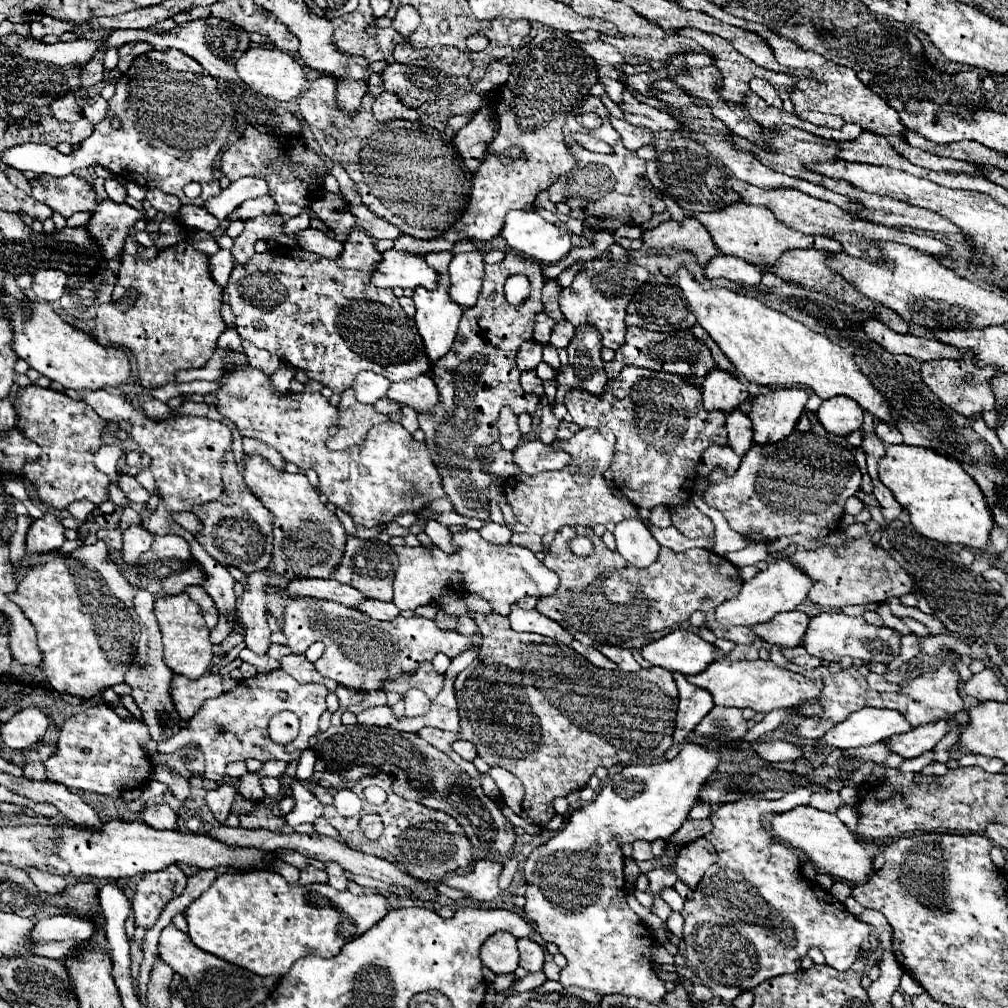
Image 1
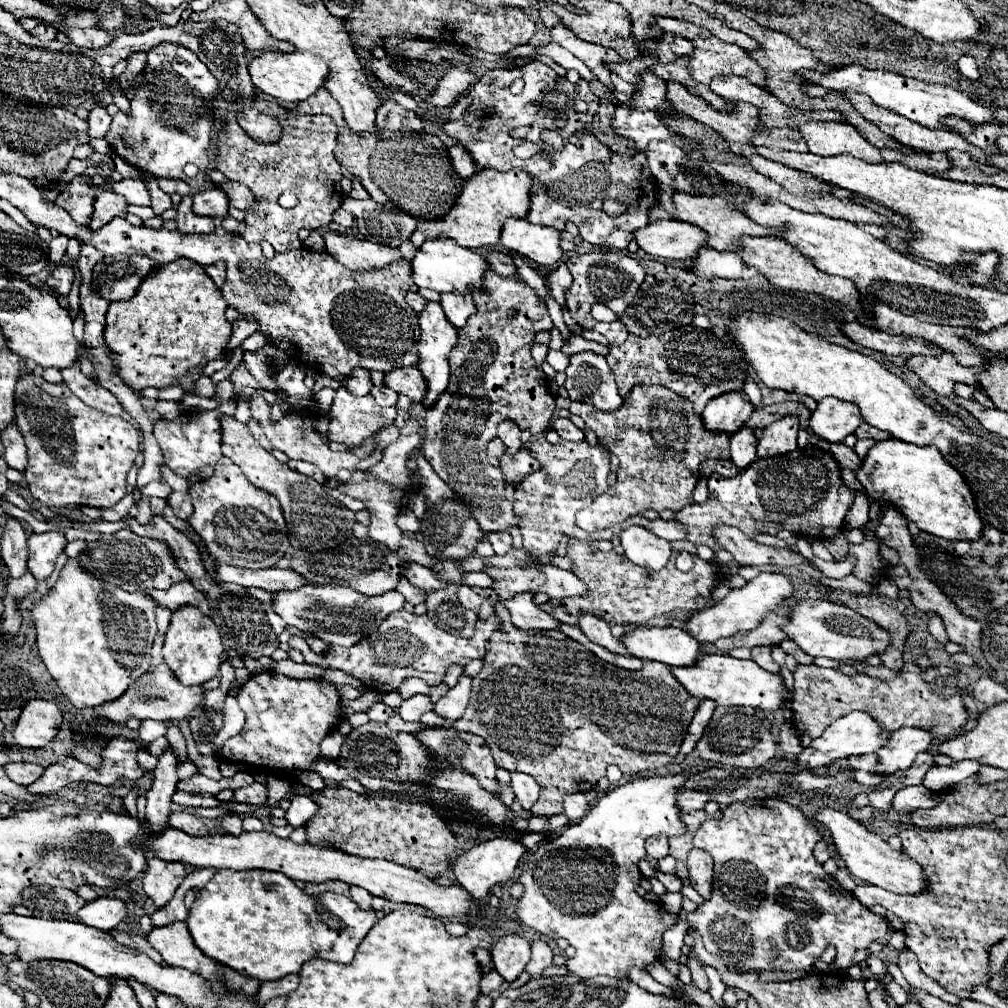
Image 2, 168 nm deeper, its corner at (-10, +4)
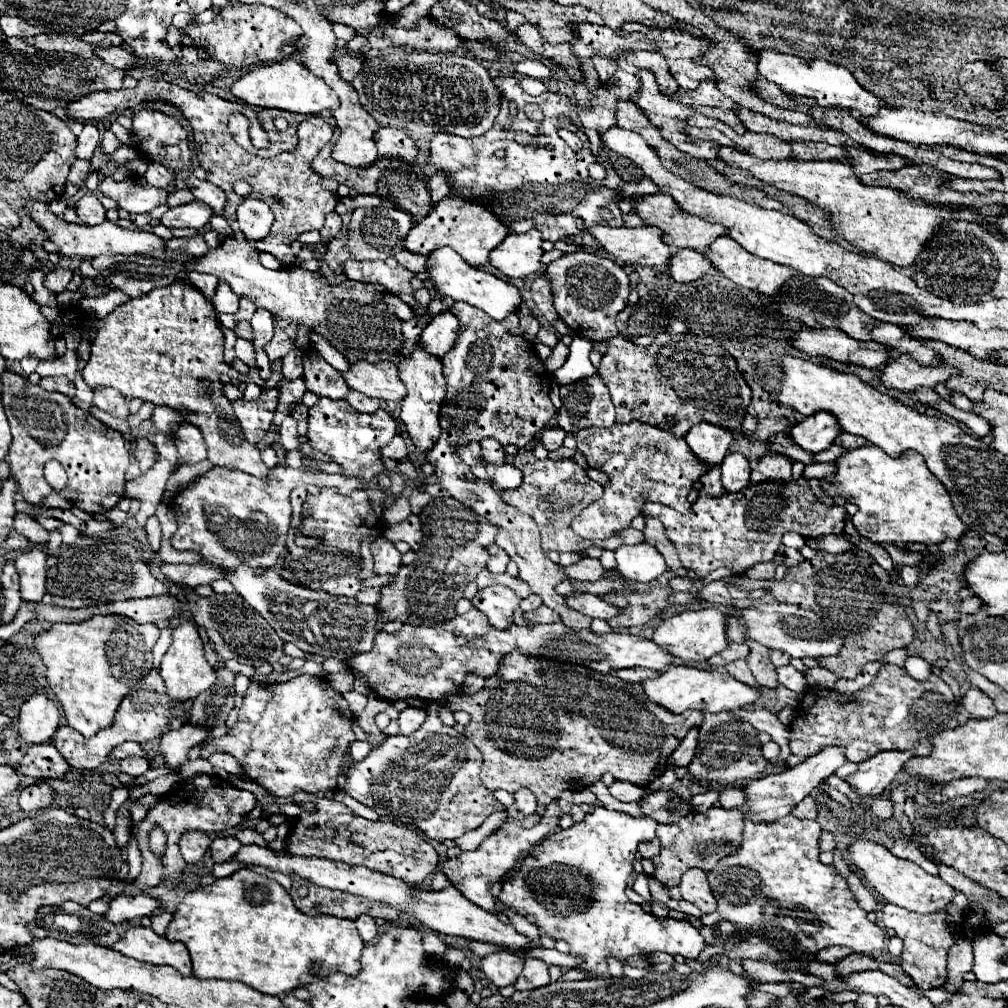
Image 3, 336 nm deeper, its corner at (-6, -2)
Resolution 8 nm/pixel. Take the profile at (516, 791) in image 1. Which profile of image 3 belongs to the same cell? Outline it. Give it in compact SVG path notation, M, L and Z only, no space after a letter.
M518 790L516 794L514 794L514 798L516 798L516 808L522 812L522 814L534 814L536 812L536 808L538 808L538 800L536 800L536 796L530 792L530 790Z

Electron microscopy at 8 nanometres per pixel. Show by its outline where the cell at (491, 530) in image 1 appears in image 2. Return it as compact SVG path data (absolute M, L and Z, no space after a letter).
M490 532L488 540L492 542L492 548L496 554L506 554L512 548L512 536L508 532Z

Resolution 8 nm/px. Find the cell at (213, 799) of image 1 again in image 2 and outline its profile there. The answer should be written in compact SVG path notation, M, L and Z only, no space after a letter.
M230 812L230 814L226 814L224 818L222 818L222 830L226 832L226 834L240 834L242 832L242 818L238 816L238 814L234 814L234 812Z

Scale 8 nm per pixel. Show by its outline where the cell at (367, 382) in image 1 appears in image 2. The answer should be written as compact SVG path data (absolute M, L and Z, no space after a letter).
M356 368L356 372L352 372L352 376L348 378L348 384L346 388L354 394L354 396L366 396L370 394L372 390L372 378L370 378L370 372L364 370L364 368Z

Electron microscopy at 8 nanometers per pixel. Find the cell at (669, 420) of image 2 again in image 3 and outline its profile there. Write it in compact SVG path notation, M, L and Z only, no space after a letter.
M642 422L614 424L612 428L584 428L576 434L576 440L588 466L608 476L602 498L586 506L586 510L572 520L572 530L582 538L604 540L628 528L632 518L640 514L644 502L660 502L686 514L690 510L690 502L686 502L688 492L694 482L710 470L704 462L696 460L684 438L676 438L670 430L642 426Z

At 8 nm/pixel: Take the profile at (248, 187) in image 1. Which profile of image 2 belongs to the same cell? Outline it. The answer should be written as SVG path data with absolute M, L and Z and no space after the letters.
M210 190L194 194L194 212L198 216L228 216L228 204L230 198L224 190Z

